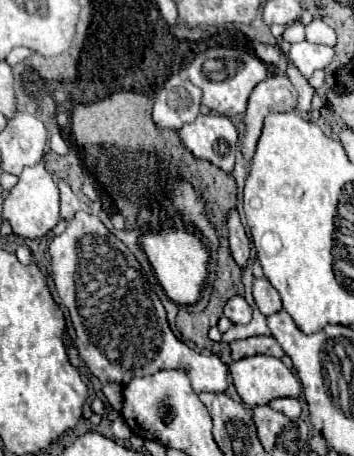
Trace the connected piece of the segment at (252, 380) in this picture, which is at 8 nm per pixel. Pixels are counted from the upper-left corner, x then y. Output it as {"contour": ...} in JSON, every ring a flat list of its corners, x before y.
{"contour":[[249,356,229,366,233,384,241,400,249,406,269,404,273,398,297,398,301,394,299,378,273,356]]}

